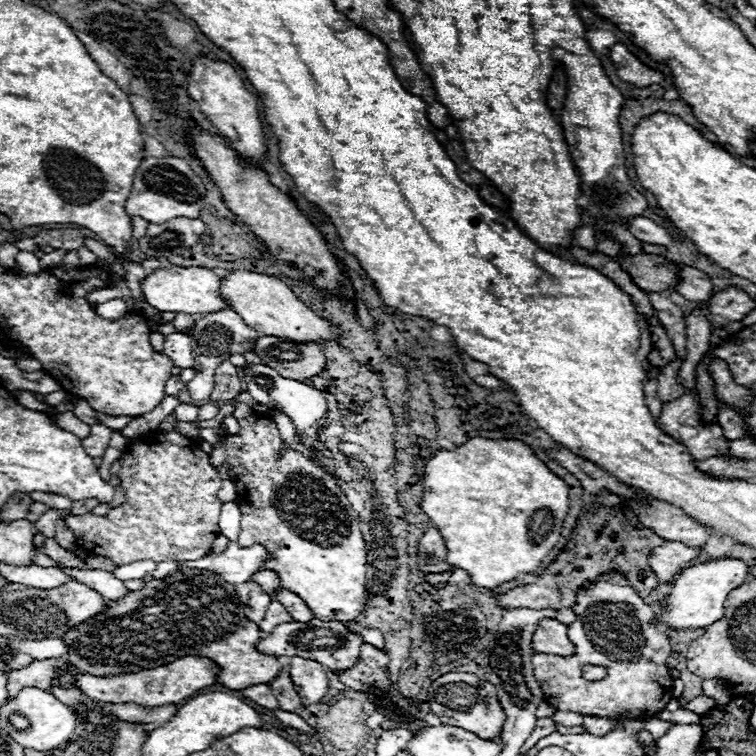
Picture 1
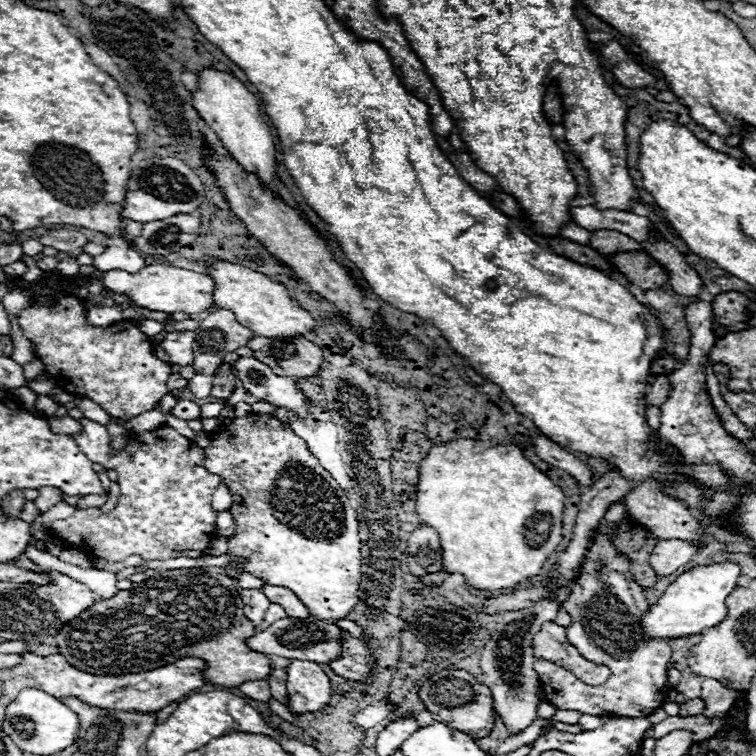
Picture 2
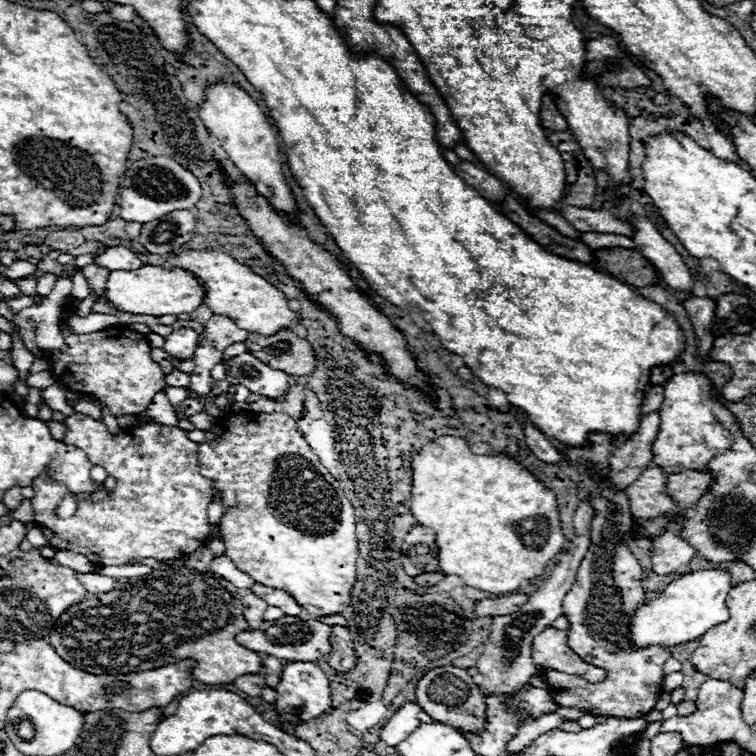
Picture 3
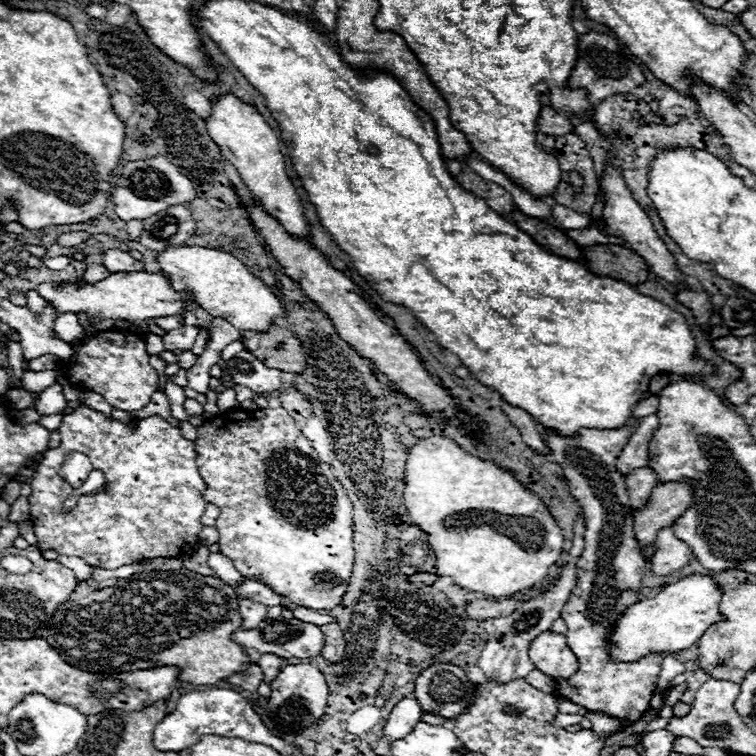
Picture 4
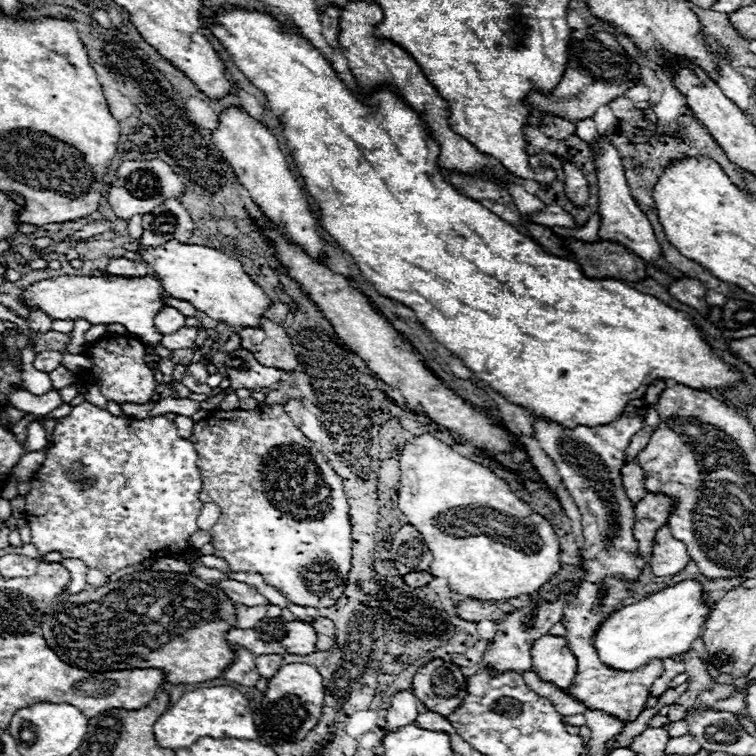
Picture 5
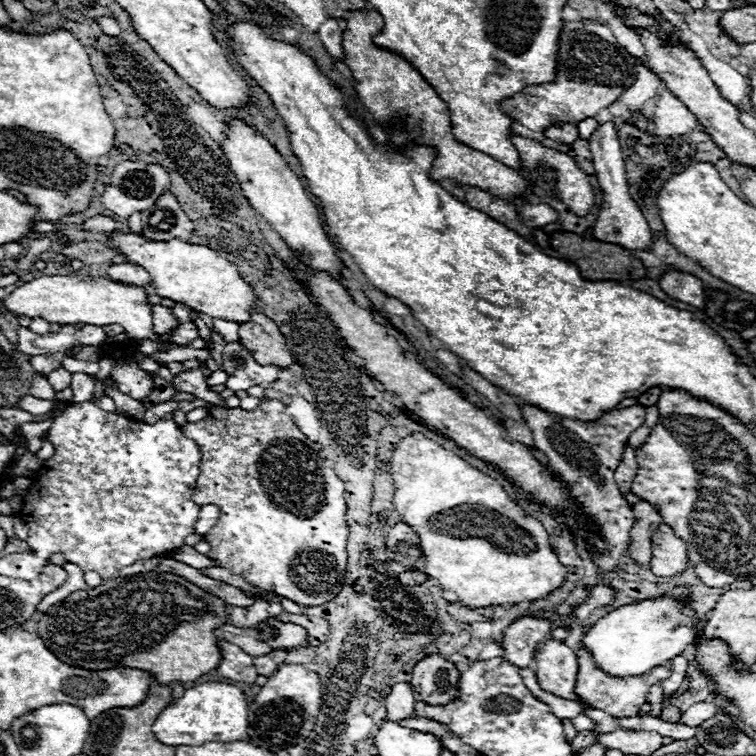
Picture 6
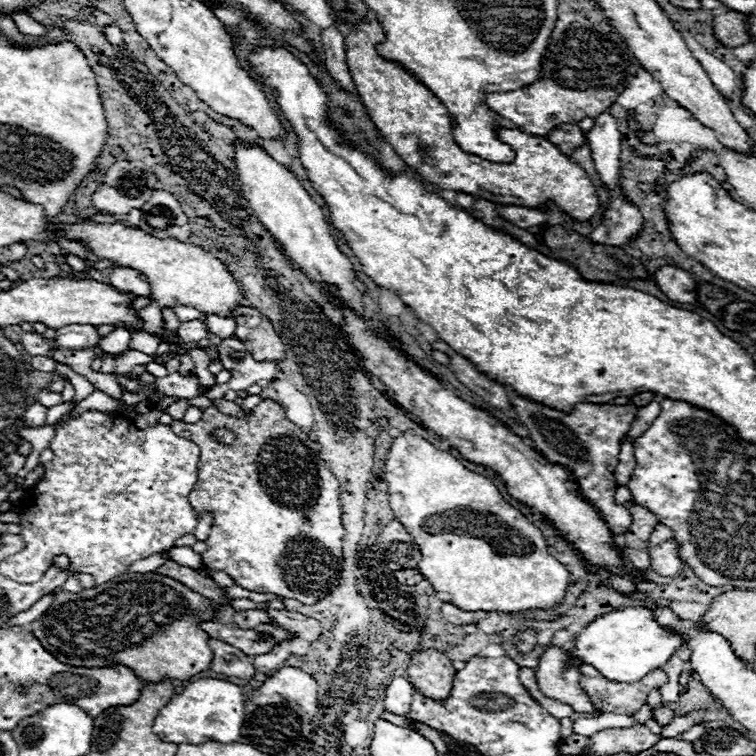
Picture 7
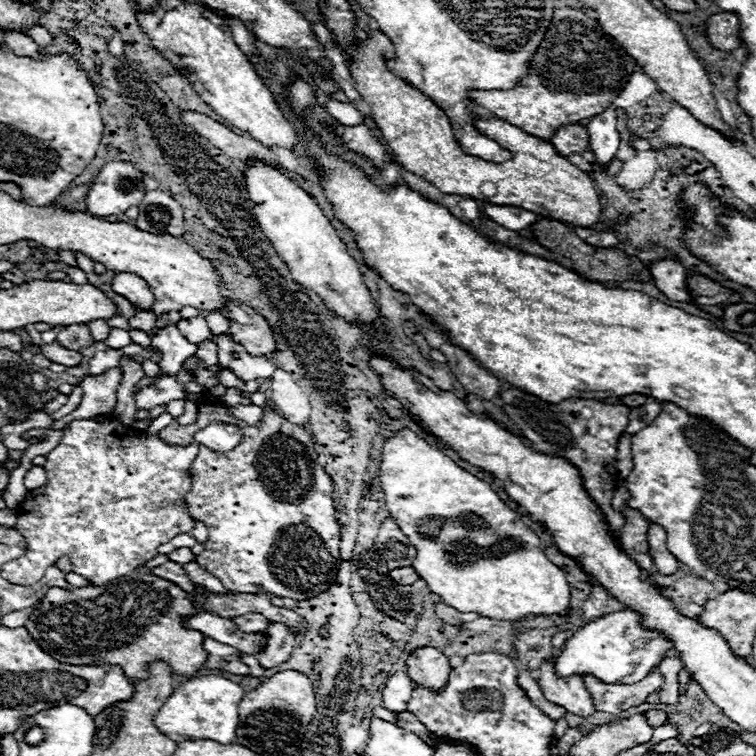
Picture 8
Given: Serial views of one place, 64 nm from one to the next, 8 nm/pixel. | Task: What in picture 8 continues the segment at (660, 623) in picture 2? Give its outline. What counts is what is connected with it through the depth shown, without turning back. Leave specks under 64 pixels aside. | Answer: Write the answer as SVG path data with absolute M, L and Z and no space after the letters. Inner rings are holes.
M632 610L612 612L594 622L588 622L576 634L572 634L562 646L560 656L556 656L556 674L566 676L586 676L594 674L602 682L610 684L634 684L648 676L660 660L672 648L672 642L666 640L656 630L646 630L640 626L640 614Z

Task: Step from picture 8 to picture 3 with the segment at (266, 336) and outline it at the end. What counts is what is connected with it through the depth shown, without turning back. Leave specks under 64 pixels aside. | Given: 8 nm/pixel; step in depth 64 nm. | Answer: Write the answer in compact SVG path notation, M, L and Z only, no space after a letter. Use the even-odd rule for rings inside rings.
M278 330L272 336L250 332L244 344L260 362L266 362L266 366L292 376L306 376L316 366L312 346L290 330Z

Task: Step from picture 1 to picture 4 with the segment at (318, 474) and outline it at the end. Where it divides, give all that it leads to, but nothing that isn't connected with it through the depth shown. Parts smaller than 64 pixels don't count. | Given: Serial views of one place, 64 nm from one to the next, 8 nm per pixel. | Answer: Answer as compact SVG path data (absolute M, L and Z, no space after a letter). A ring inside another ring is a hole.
M268 408L268 410L234 410L234 412L224 412L218 414L214 418L210 418L206 424L196 428L198 438L194 440L196 448L200 450L200 464L198 470L206 482L206 502L212 502L220 508L220 516L214 524L214 528L218 530L218 546L220 546L220 554L224 554L226 558L232 560L234 568L246 576L260 576L264 578L264 582L268 586L272 586L274 592L282 594L284 598L288 598L290 602L294 602L296 606L304 606L304 608L312 608L312 610L332 610L334 606L338 606L342 602L342 596L348 590L350 584L350 576L352 576L352 564L354 564L354 522L352 522L352 502L346 494L346 490L342 488L342 484L336 480L334 470L320 460L320 456L316 454L316 450L310 446L310 440L298 430L298 426L294 424L294 420L290 418L290 414L284 408Z

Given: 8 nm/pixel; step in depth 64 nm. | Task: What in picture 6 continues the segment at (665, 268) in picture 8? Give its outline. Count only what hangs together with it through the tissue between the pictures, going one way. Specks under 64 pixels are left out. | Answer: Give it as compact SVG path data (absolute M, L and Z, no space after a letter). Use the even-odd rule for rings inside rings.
M668 270L660 276L658 284L674 300L692 304L696 308L704 306L704 286L696 276L692 276L688 272Z

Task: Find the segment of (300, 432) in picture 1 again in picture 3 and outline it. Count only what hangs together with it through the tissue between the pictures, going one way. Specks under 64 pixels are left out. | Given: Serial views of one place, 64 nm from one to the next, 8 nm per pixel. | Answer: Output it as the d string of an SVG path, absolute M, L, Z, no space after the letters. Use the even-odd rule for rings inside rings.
M250 352L234 356L226 364L228 374L234 376L238 384L246 386L254 394L278 398L288 390L288 374L282 370L272 370L270 366L254 358Z

